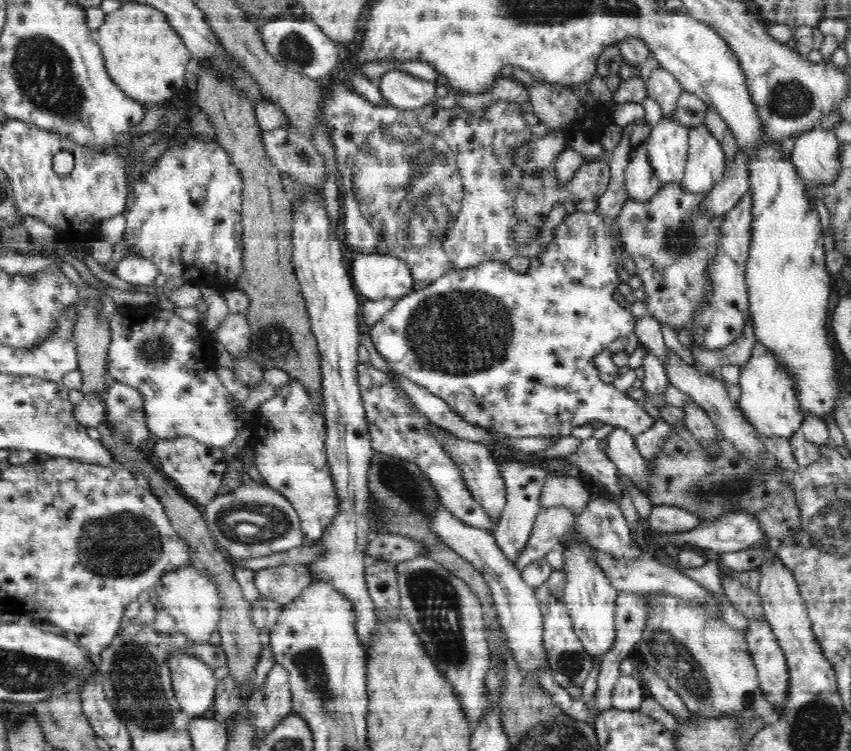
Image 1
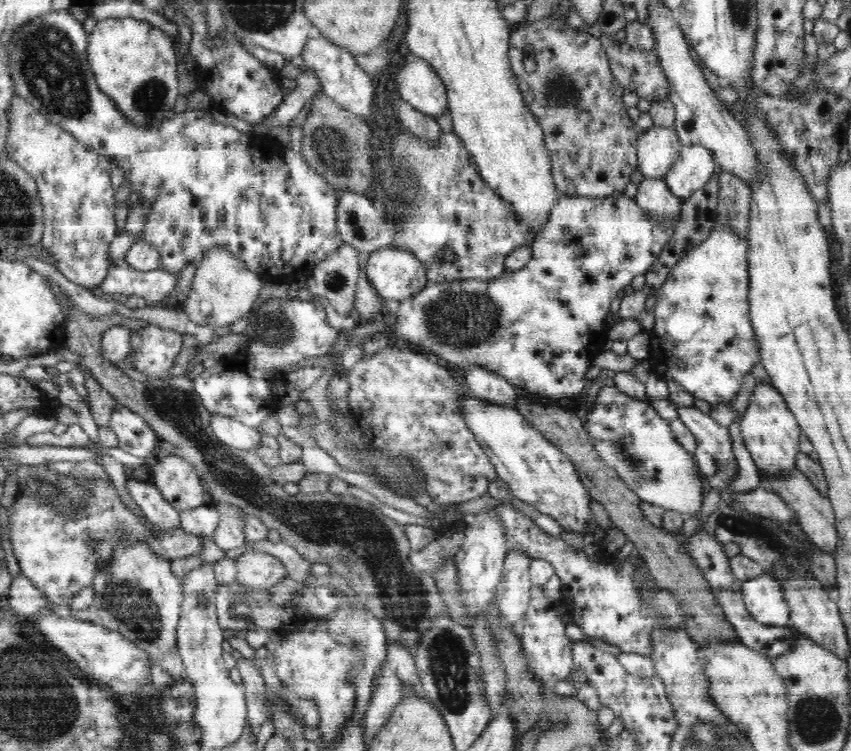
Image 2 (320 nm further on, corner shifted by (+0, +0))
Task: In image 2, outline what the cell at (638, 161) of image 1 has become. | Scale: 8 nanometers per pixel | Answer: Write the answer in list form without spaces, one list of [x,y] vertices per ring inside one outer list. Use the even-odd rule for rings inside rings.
[[[645,178],[638,186],[637,195],[634,199],[639,207],[660,221],[678,219],[683,203],[682,198],[670,192],[668,185],[662,178]]]

